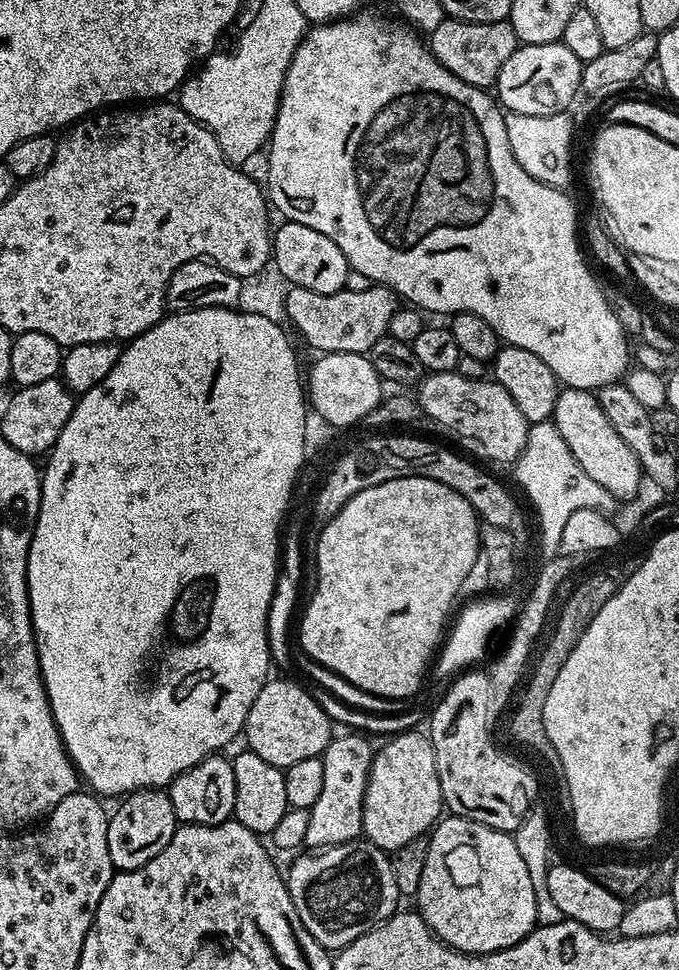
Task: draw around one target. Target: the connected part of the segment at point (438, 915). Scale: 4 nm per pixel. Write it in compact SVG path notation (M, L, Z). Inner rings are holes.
M448 814L431 829L427 840L428 849L424 852L424 865L416 884L414 908L428 923L433 936L458 952L483 954L512 948L532 933L538 924L534 886L530 883L526 862L522 862L522 854L518 854L516 841L509 833Z

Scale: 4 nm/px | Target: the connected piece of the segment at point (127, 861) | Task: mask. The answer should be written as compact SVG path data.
M141 788L139 792L127 793L117 804L120 805L117 806L116 813L113 811L109 815L106 830L106 846L110 850L110 862L116 872L138 870L142 866L146 866L146 862L150 862L150 858L157 856L170 842L170 838L174 838L178 827L174 806L170 802L167 791L158 788Z

